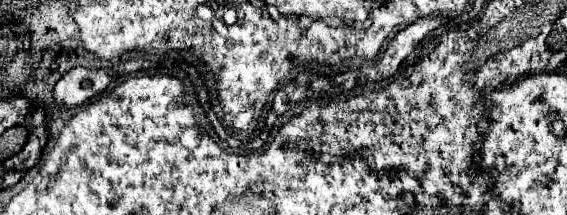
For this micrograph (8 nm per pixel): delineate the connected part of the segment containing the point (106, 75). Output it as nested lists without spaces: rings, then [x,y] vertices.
[[[75,68],[63,76],[53,88],[53,100],[57,108],[75,108],[87,102],[89,98],[97,96],[107,84],[117,78],[111,70],[89,70],[89,68]]]

